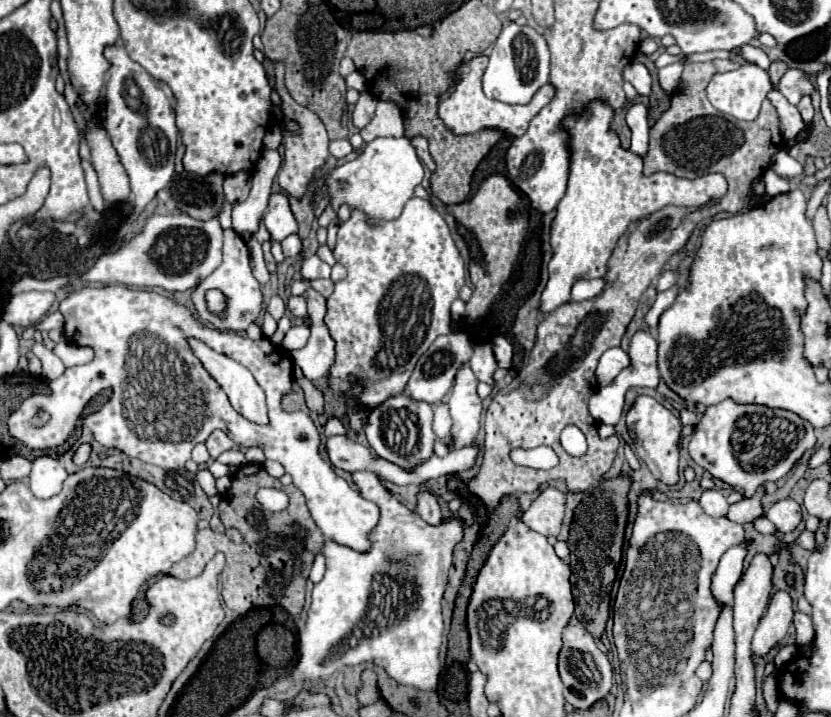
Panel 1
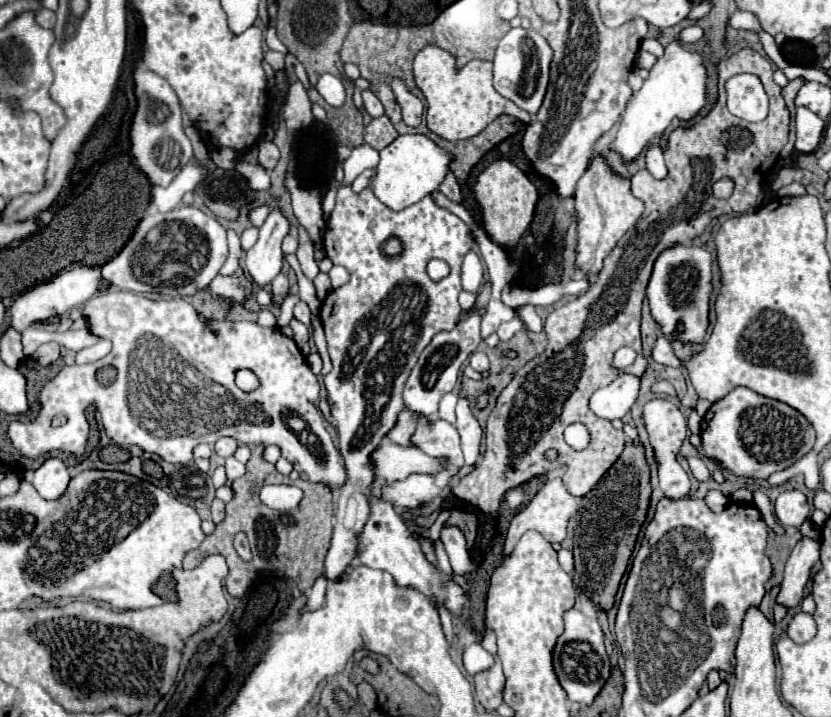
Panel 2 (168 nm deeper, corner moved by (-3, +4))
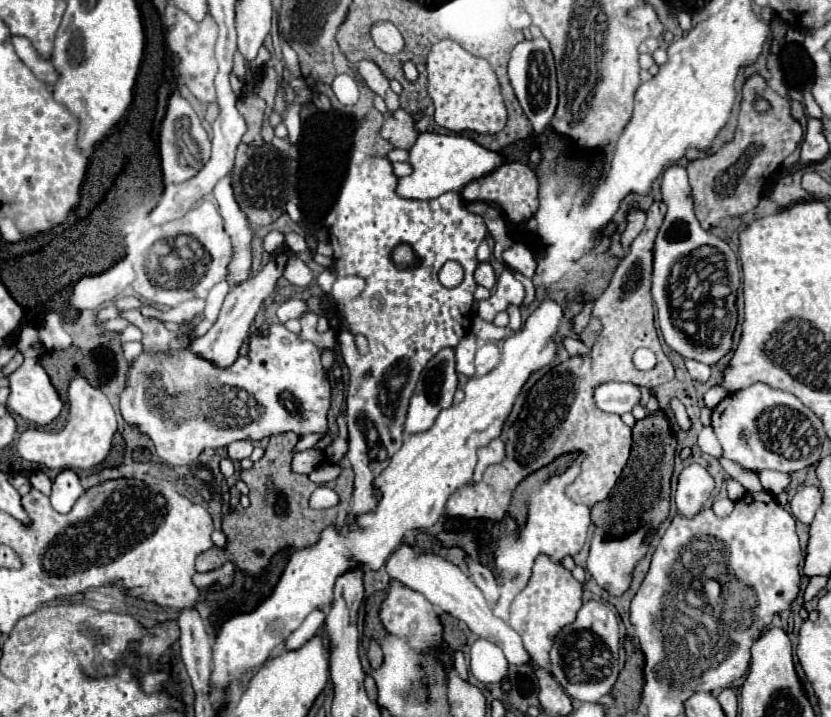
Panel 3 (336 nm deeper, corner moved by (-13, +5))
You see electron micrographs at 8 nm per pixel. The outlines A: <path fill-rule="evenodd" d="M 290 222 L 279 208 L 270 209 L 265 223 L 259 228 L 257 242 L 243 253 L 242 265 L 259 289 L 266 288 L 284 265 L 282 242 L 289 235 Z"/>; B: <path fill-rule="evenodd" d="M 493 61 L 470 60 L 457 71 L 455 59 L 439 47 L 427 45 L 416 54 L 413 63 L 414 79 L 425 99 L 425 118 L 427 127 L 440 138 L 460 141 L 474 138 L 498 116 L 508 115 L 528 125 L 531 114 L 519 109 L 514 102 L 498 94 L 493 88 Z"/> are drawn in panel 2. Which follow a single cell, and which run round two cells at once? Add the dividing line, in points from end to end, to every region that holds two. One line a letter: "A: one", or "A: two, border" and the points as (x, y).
A: one
B: one

